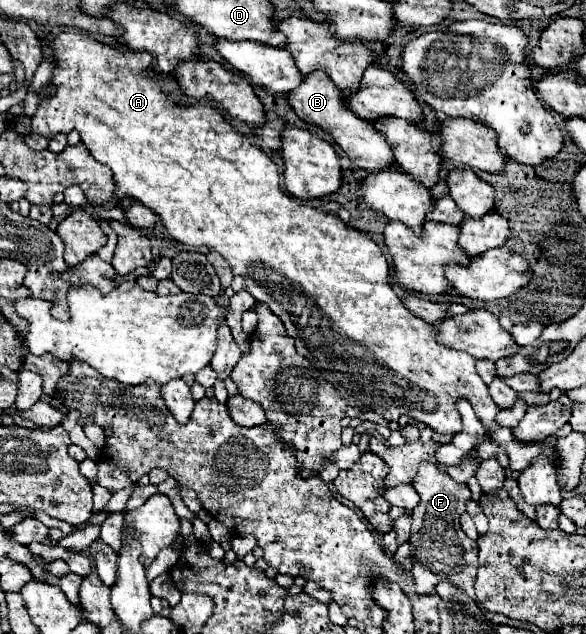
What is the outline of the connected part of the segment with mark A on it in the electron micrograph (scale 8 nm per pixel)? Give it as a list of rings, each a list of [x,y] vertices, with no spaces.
[[[62,31],[58,33],[56,37],[48,35],[48,41],[50,41],[50,47],[54,51],[54,59],[56,59],[56,71],[52,75],[52,83],[56,85],[56,95],[52,99],[46,99],[44,93],[42,93],[42,101],[40,101],[40,107],[38,111],[32,115],[32,133],[38,133],[46,139],[52,139],[56,133],[70,133],[72,129],[76,129],[84,141],[84,145],[88,147],[88,151],[92,153],[92,157],[104,165],[108,165],[112,169],[112,175],[116,179],[116,197],[122,199],[126,195],[130,195],[132,199],[140,201],[142,205],[146,205],[148,209],[152,209],[154,213],[158,213],[160,221],[164,223],[166,231],[170,233],[172,239],[176,239],[178,243],[184,243],[184,245],[206,245],[206,247],[212,247],[214,251],[218,251],[232,267],[232,273],[234,275],[242,275],[246,279],[246,291],[254,295],[254,299],[258,303],[266,303],[284,323],[286,327],[286,333],[294,339],[296,343],[296,351],[300,355],[304,355],[312,365],[314,369],[320,373],[322,379],[326,379],[328,383],[332,383],[336,387],[336,391],[342,395],[342,399],[350,405],[350,407],[358,407],[360,413],[378,413],[382,415],[384,419],[388,421],[398,421],[400,415],[408,415],[416,421],[422,421],[426,423],[428,427],[432,427],[434,431],[438,431],[440,435],[450,435],[454,437],[460,429],[462,429],[462,419],[460,419],[460,413],[456,409],[456,403],[460,399],[466,399],[472,403],[472,407],[476,409],[476,415],[480,417],[480,421],[484,423],[486,431],[490,431],[488,439],[500,447],[506,449],[506,455],[510,459],[510,465],[508,469],[512,471],[522,471],[526,467],[530,467],[532,459],[540,457],[540,455],[546,455],[548,459],[552,459],[552,463],[558,467],[558,451],[556,451],[556,437],[548,437],[546,441],[540,441],[540,443],[520,443],[518,439],[514,439],[512,435],[512,429],[510,427],[500,427],[496,423],[496,415],[498,415],[498,407],[496,403],[492,403],[492,397],[488,393],[488,385],[482,381],[482,377],[476,373],[476,359],[472,359],[468,353],[462,353],[462,351],[452,351],[440,343],[436,343],[436,327],[426,323],[424,319],[420,319],[418,315],[414,315],[404,303],[400,297],[396,297],[390,281],[388,281],[388,261],[386,257],[382,255],[382,251],[378,249],[378,245],[362,231],[346,225],[338,215],[334,213],[324,213],[320,209],[314,209],[314,207],[308,207],[308,205],[302,205],[300,201],[296,201],[294,197],[286,195],[284,191],[280,191],[280,175],[278,175],[278,169],[276,165],[270,161],[270,157],[254,147],[250,143],[250,139],[246,139],[244,135],[240,135],[238,131],[234,131],[234,127],[224,119],[224,115],[212,107],[212,105],[180,105],[176,103],[174,99],[170,99],[168,95],[164,95],[160,91],[160,87],[146,79],[142,73],[150,67],[152,63],[152,55],[142,51],[118,51],[114,47],[108,47],[88,35],[82,35],[82,33],[76,33],[76,31]]]

